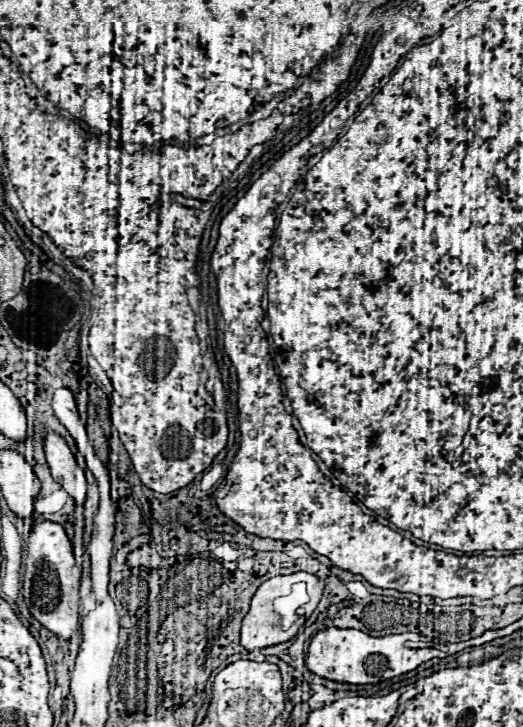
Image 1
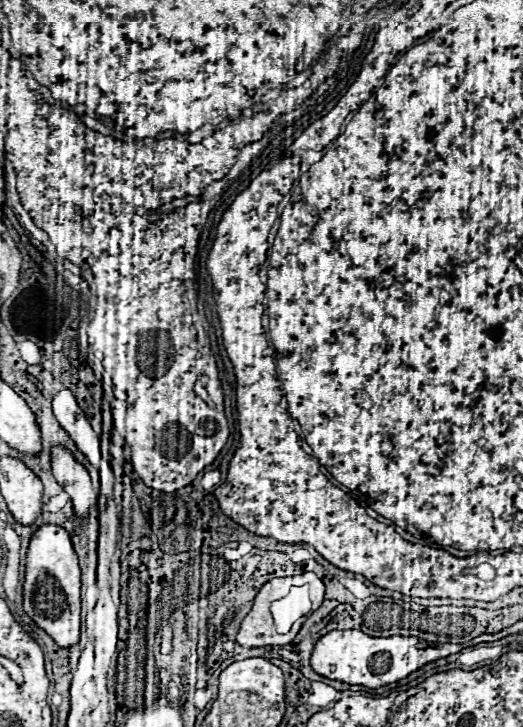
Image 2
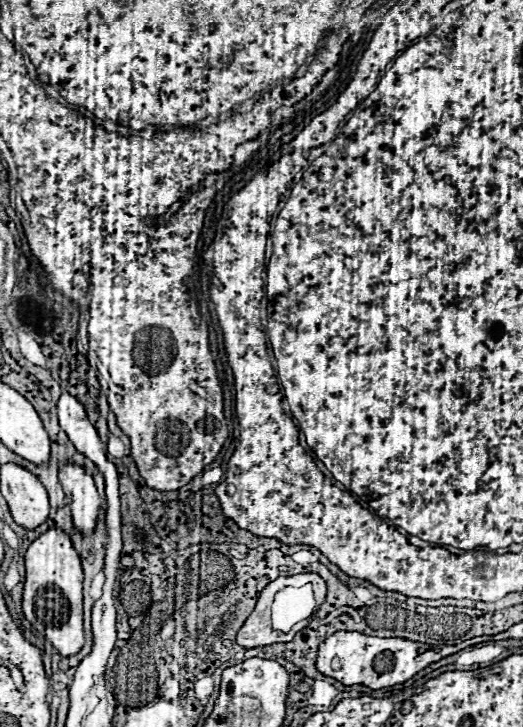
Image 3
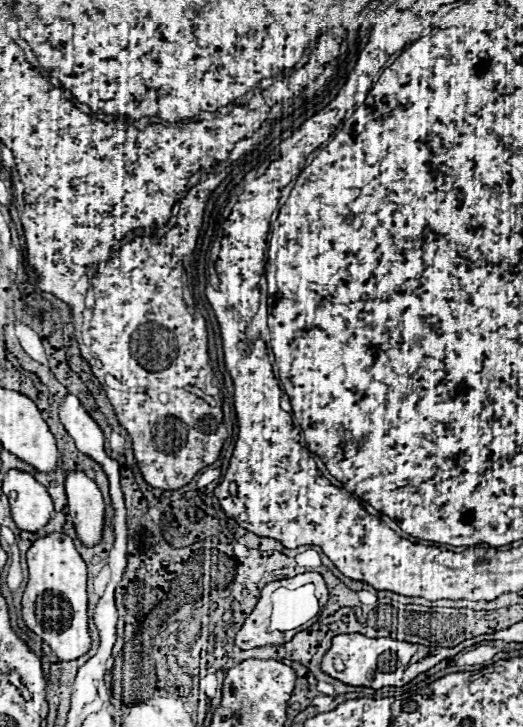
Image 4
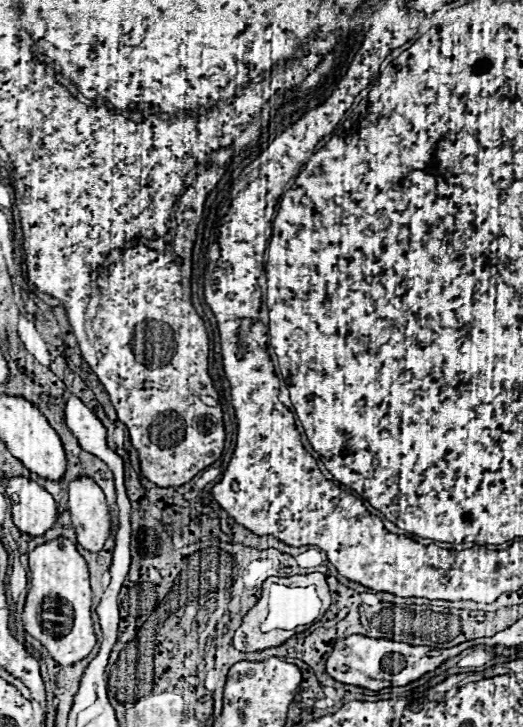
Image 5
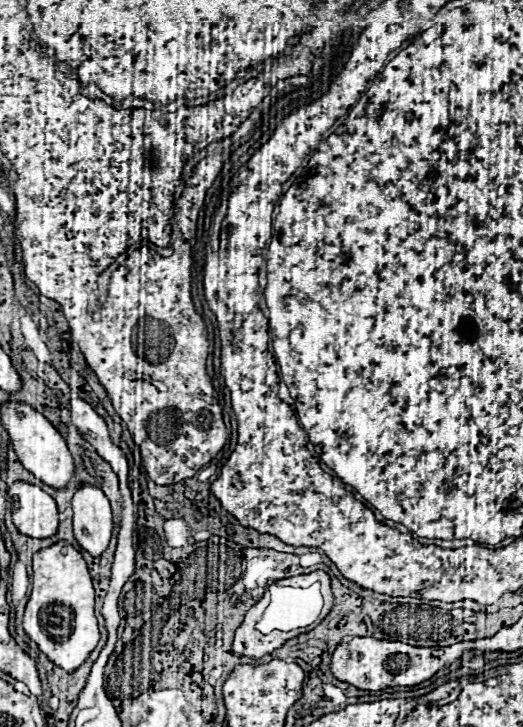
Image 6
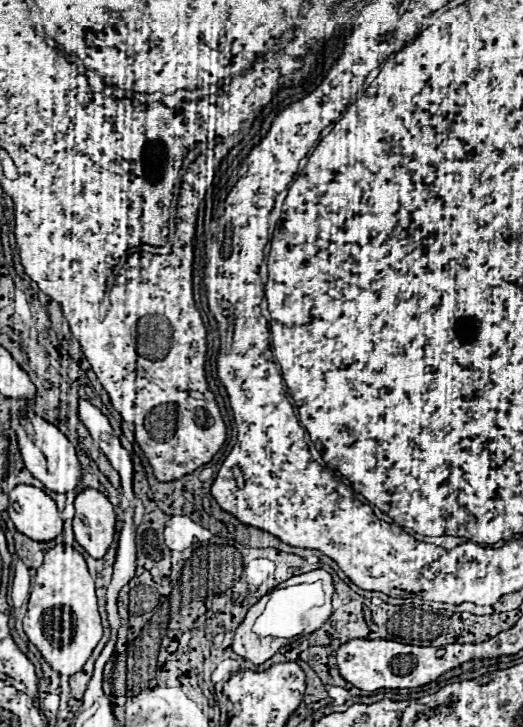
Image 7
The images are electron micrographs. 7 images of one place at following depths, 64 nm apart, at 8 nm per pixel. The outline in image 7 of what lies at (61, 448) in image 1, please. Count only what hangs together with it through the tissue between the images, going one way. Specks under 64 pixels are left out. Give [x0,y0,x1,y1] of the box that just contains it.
[74,488,116,558]

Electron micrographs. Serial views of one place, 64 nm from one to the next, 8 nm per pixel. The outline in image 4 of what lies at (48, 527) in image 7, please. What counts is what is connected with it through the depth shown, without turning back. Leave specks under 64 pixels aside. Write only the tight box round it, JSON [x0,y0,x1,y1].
[2,470,54,532]

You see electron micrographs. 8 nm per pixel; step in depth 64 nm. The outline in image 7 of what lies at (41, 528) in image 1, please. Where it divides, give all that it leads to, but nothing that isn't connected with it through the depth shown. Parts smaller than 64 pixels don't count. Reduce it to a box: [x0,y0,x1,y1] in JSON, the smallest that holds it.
[24,544,102,676]

